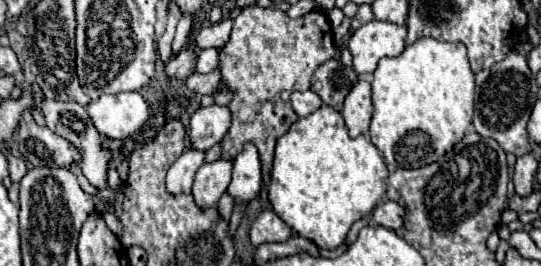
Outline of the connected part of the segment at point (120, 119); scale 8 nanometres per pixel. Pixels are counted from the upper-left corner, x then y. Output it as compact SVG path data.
M137 91L103 95L85 109L99 135L109 139L125 139L149 121L149 105Z

